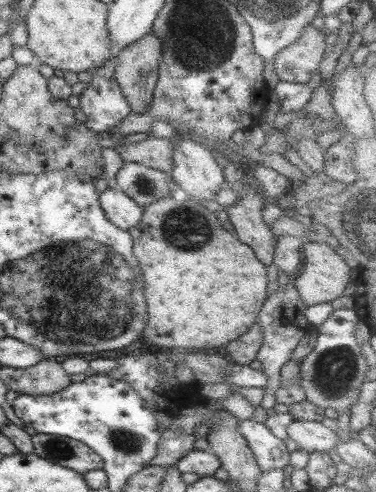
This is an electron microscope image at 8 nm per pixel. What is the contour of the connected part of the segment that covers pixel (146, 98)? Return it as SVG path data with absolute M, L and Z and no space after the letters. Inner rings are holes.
M150 31L145 37L135 40L125 46L116 56L115 70L112 78L117 80L121 91L128 99L133 115L146 112L153 100L153 94L159 79L159 60L163 51L163 40L157 37L154 31Z

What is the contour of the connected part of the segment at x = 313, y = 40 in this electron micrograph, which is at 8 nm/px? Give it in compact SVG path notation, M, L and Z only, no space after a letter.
M312 25L288 48L275 56L275 70L280 81L308 83L310 76L320 66L326 52L326 34Z

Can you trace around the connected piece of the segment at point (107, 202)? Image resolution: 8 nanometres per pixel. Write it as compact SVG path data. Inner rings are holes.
M107 188L99 196L106 218L120 230L132 229L144 214L144 208L126 197L118 188Z

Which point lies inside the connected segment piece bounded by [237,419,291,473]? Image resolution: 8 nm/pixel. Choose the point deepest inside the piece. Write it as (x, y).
(271, 453)

